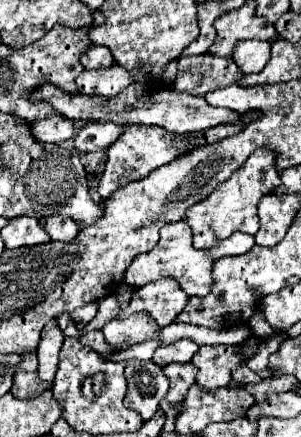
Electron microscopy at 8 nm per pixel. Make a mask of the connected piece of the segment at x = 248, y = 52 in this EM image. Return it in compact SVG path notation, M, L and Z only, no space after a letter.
M238 41L232 53L232 61L240 67L240 73L258 73L270 61L266 41Z

